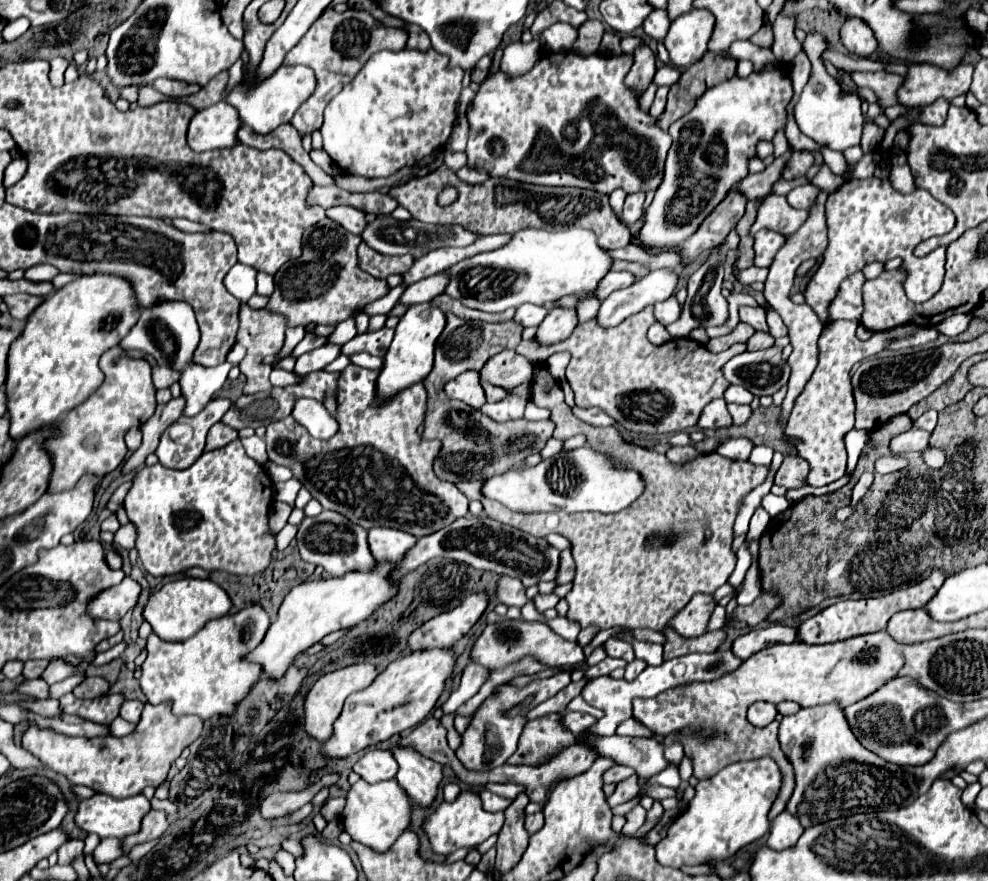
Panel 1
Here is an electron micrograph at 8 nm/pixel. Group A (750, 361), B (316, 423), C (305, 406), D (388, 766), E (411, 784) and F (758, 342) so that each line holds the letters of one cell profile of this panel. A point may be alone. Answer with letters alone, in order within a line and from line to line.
A
B C
D
E
F

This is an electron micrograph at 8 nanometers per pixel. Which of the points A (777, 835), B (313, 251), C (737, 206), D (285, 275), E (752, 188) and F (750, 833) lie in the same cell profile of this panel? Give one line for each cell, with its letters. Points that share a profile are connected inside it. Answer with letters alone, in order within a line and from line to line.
A
B D
C
E
F

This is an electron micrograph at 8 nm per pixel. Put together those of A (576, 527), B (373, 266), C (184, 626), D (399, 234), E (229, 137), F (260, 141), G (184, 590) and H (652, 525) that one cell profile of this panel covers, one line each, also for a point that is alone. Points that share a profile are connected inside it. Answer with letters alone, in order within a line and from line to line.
A H
B
C G
D
E
F

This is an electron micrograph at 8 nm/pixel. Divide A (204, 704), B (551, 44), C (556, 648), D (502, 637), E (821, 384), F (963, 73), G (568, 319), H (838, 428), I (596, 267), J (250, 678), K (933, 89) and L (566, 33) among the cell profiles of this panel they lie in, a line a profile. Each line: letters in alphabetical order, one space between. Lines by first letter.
A J
B L
C D
E H
F K
G
I

